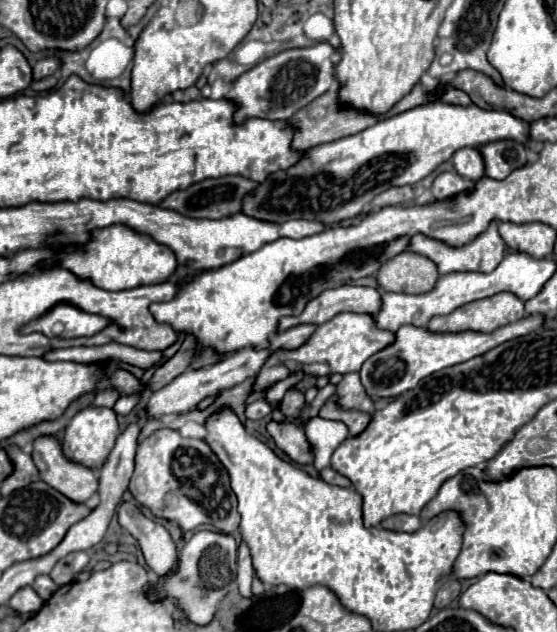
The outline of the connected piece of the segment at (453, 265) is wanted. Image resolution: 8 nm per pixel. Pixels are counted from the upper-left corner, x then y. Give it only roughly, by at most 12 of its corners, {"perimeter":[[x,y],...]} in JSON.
{"perimeter":[[498,225],[462,247],[410,237],[406,249],[434,261],[438,273],[480,269],[504,257]]}

